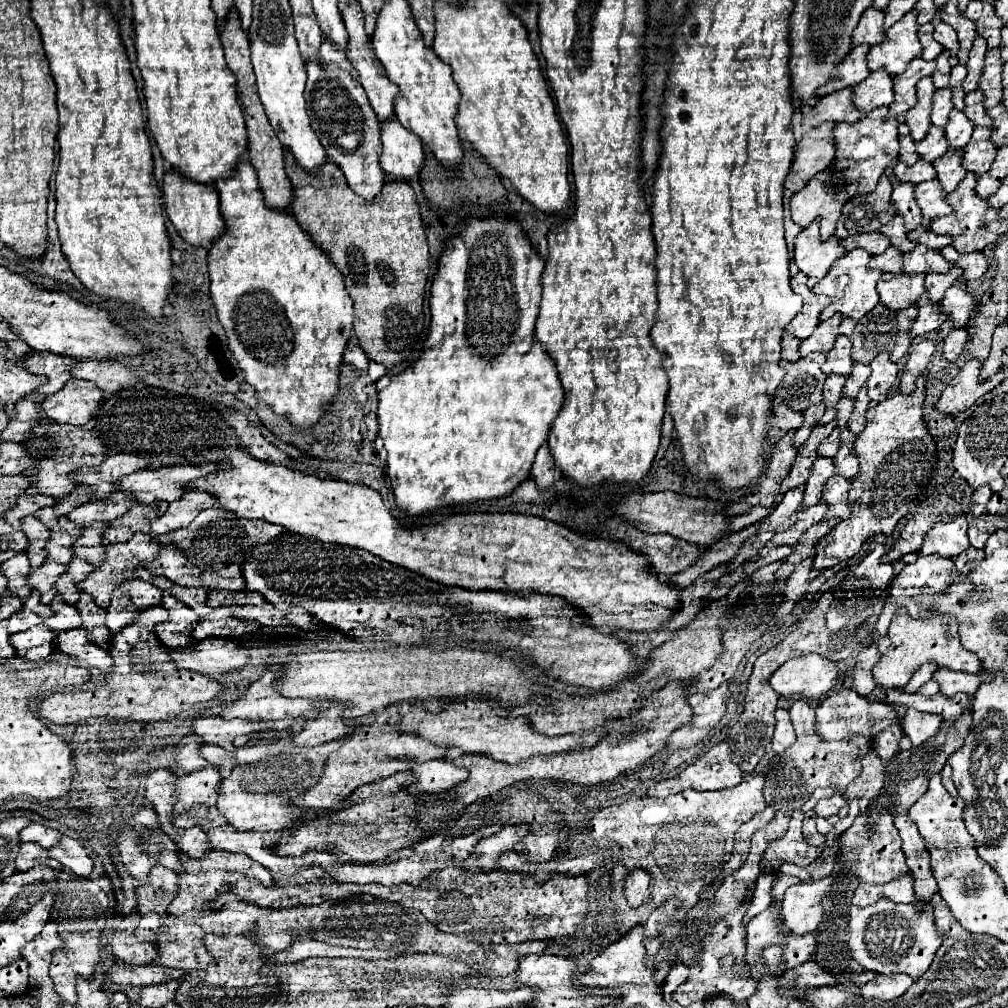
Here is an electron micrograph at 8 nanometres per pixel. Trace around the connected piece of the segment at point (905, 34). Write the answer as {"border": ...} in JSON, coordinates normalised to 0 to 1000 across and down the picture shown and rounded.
{"border":[[[902,11],[884,29],[880,29],[880,43],[866,45],[862,49],[862,68],[878,66],[884,74],[892,74],[898,66],[914,55],[914,43],[910,39],[910,11]]]}

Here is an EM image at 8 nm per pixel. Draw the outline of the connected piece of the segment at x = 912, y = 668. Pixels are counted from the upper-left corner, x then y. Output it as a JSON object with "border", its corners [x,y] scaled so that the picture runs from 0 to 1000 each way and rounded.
{"border":[[[894,606],[882,622],[882,634],[884,634],[882,644],[874,650],[872,658],[866,662],[866,672],[876,684],[898,682],[904,670],[910,666],[910,662],[922,656],[928,658],[932,664],[939,662],[943,666],[955,666],[955,668],[967,668],[967,670],[975,668],[971,652],[965,650],[963,646],[957,646],[957,642],[953,642],[953,636],[949,630],[949,614],[945,614],[943,610],[930,608],[922,614],[904,614],[898,606]]]}

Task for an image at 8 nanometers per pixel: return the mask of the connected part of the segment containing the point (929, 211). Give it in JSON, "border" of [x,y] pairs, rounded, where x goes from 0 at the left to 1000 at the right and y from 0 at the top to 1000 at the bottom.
{"border":[[[930,178],[908,184],[908,195],[918,217],[936,215],[945,209],[941,201],[938,201],[938,189],[934,189],[934,182],[930,182]]]}

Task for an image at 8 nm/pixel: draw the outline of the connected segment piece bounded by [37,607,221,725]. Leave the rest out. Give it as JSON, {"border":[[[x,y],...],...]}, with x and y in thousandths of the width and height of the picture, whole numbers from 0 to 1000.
{"border":[[[148,602],[148,606],[136,608],[136,618],[128,618],[128,622],[122,622],[118,628],[110,630],[108,650],[114,658],[112,658],[110,670],[104,674],[104,678],[100,682],[92,682],[92,684],[51,688],[37,699],[39,711],[47,713],[49,717],[59,717],[59,719],[80,717],[88,711],[104,711],[104,709],[116,711],[116,713],[134,713],[134,715],[160,715],[160,713],[170,713],[195,697],[203,697],[203,695],[211,693],[219,686],[219,680],[215,676],[211,676],[203,670],[186,666],[186,664],[178,664],[170,654],[166,654],[166,646],[158,640],[158,636],[152,630],[152,620],[156,620],[160,616],[166,616],[162,602]]]}

